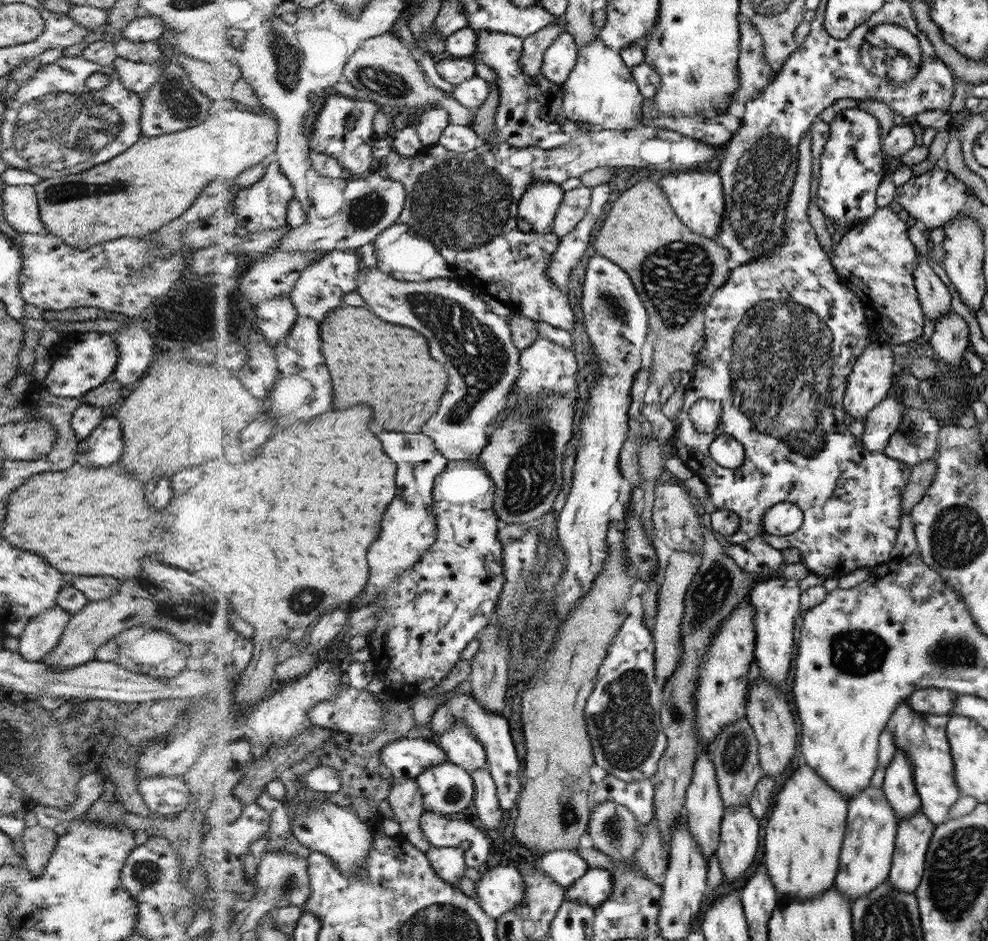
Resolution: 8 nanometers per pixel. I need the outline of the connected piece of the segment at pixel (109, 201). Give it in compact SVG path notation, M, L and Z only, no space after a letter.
M242 107L240 118L236 112L216 116L212 111L202 124L195 127L154 137L141 135L126 152L106 164L97 164L80 174L42 179L36 184L34 187L42 224L48 232L60 236L68 246L80 250L100 242L116 240L120 236L146 236L154 230L158 231L162 224L182 216L212 178L226 178L232 166L238 168L230 162L240 162L241 174L258 164L269 163L279 151L280 131L280 119L270 112Z

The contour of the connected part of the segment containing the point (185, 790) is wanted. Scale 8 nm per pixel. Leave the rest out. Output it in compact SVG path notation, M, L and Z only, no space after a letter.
M146 777L137 781L137 785L152 813L178 814L191 799L190 787L183 777Z

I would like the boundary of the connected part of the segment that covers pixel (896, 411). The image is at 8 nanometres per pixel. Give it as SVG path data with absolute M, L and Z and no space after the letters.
M892 387L891 395L887 396L867 416L860 442L868 452L883 452L887 448L891 437L900 428L900 423L902 423L900 418L902 418L905 405L902 404L899 396L901 396L899 390Z

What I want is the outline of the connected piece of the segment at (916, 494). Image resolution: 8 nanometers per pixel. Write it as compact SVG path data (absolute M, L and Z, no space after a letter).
M938 455L930 458L924 464L916 464L911 468L908 485L902 491L901 516L904 513L910 513L911 508L915 504L918 504L922 500L922 497L926 495L926 491L928 491L928 488L932 485L932 481L934 481L934 477L936 477L936 459L938 459Z

